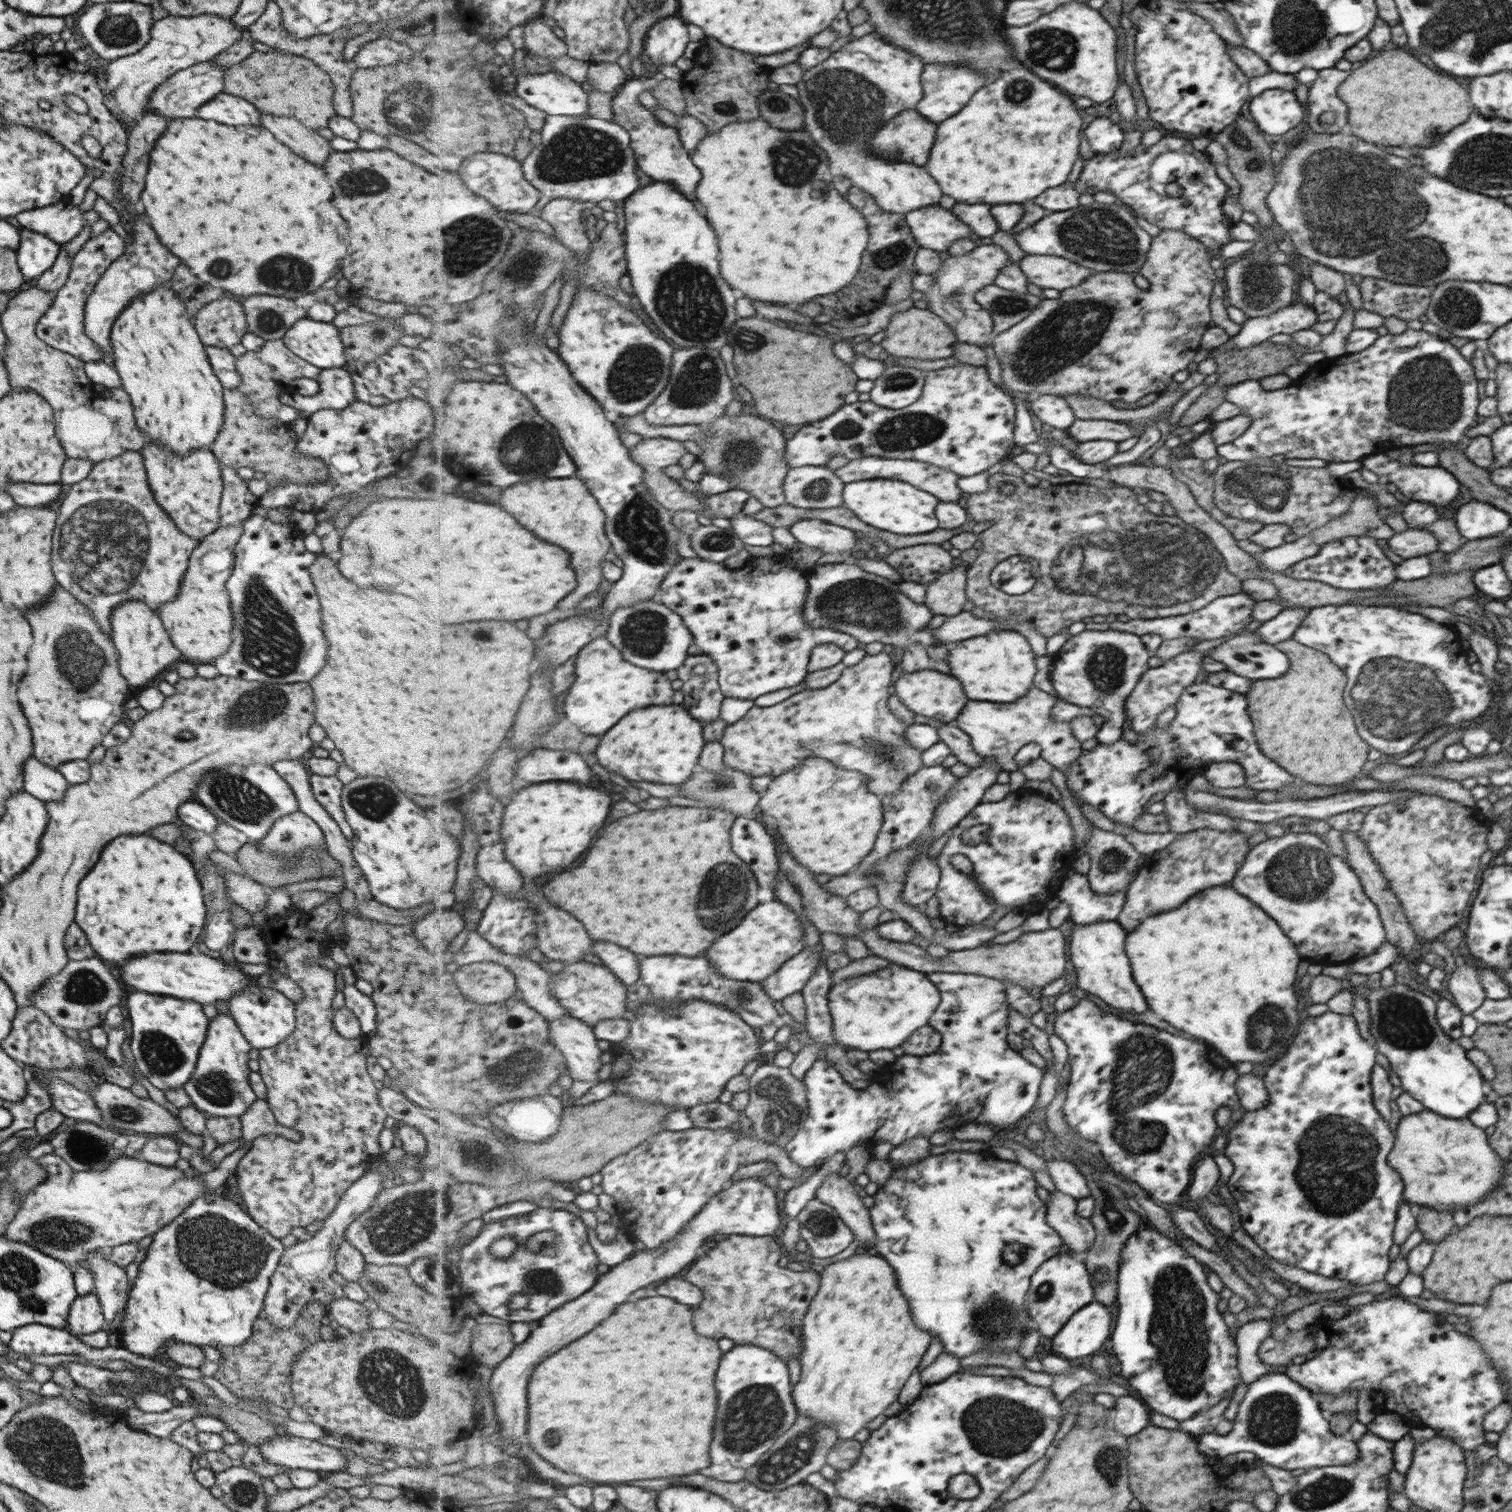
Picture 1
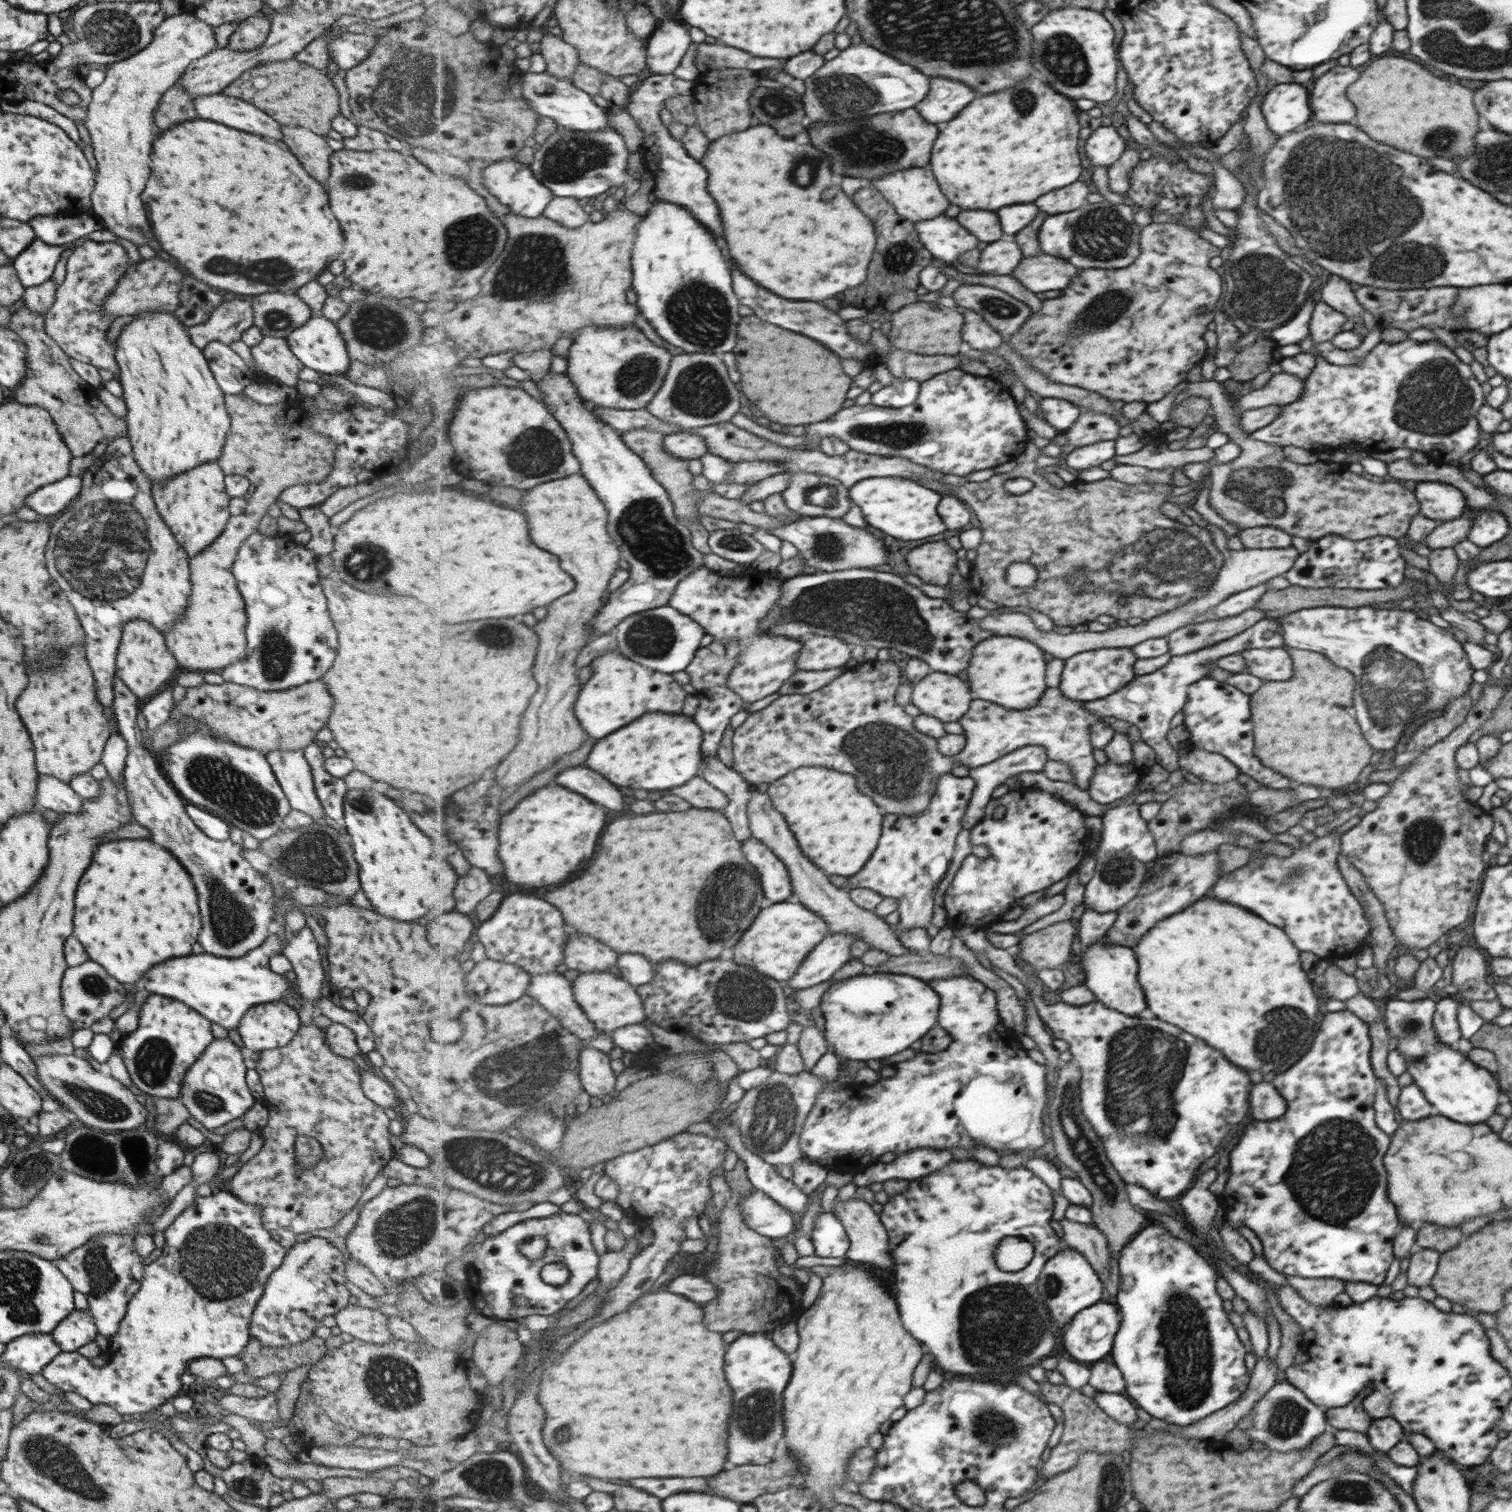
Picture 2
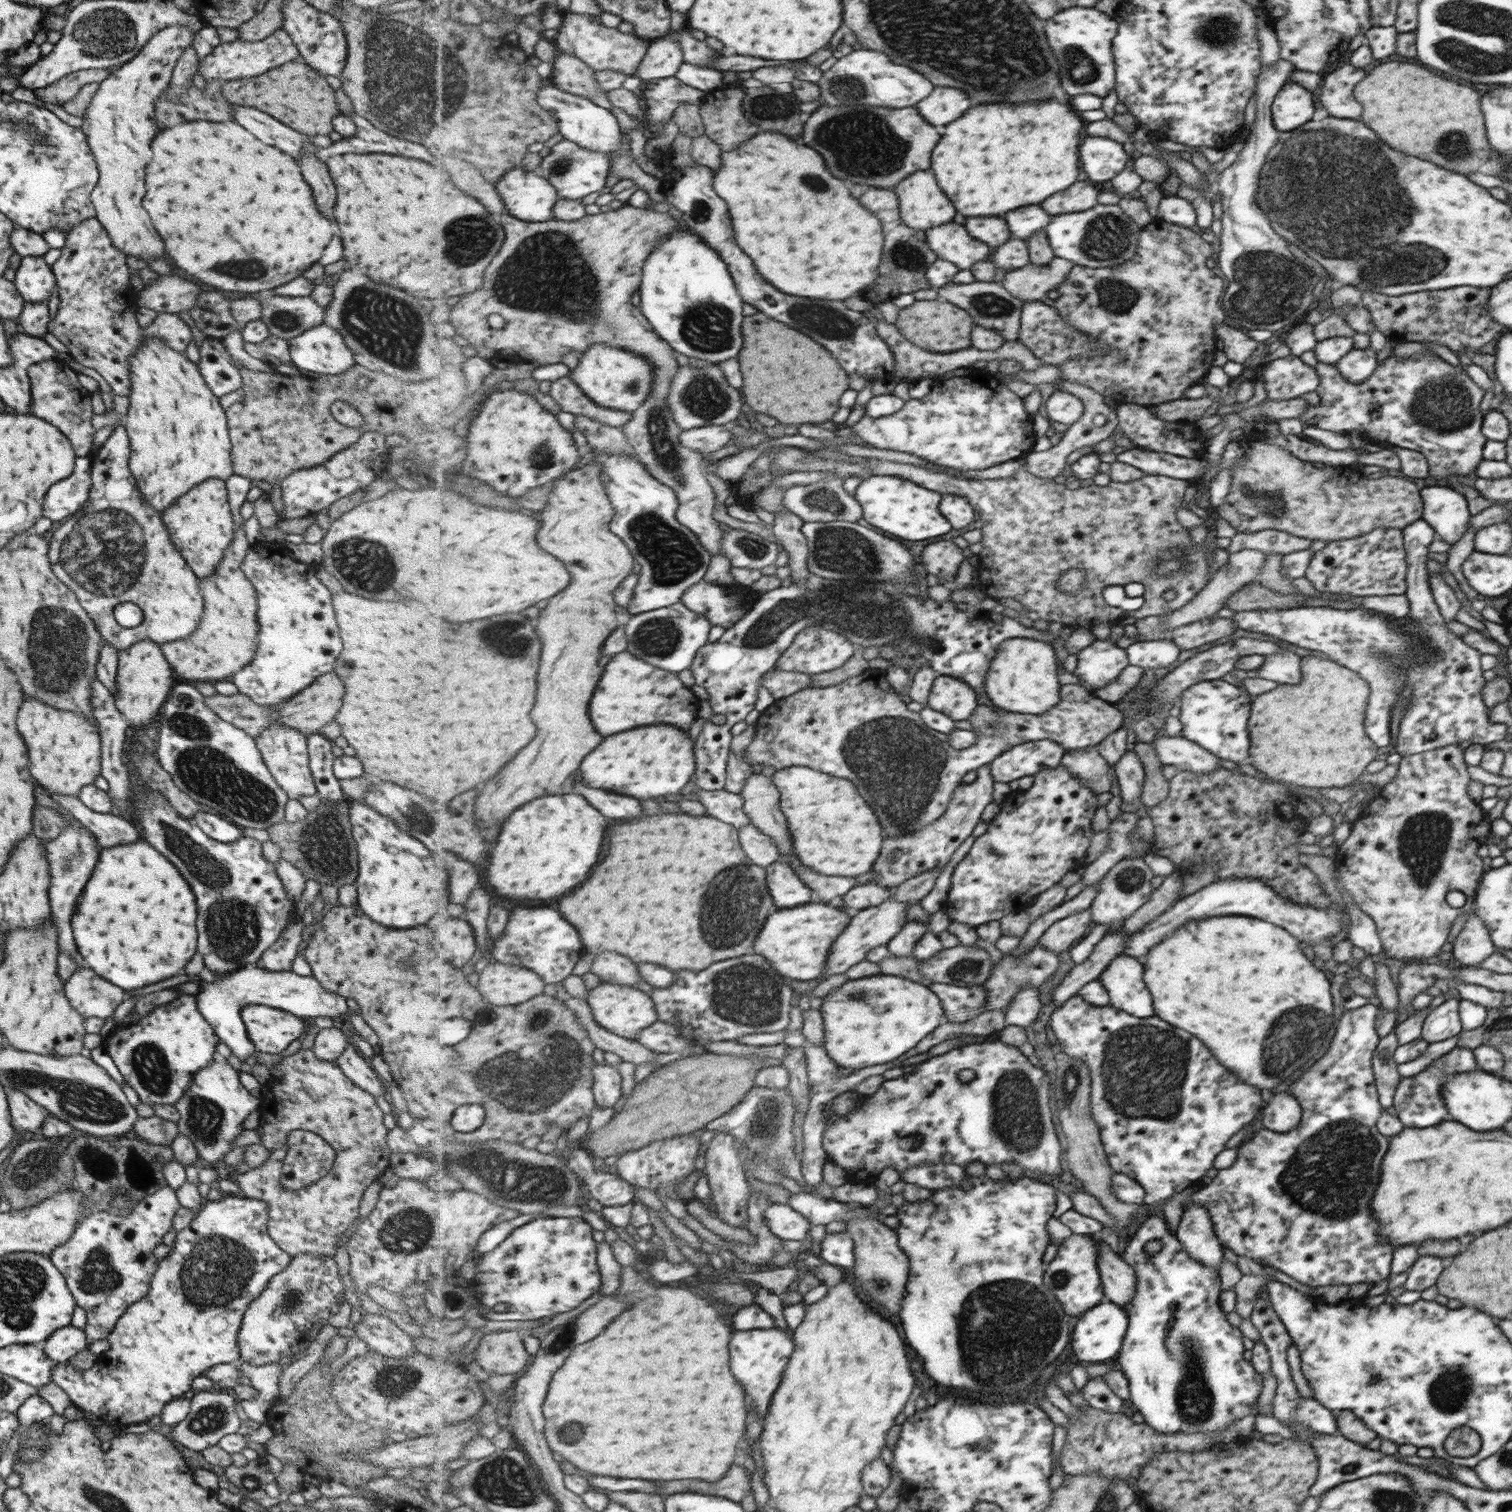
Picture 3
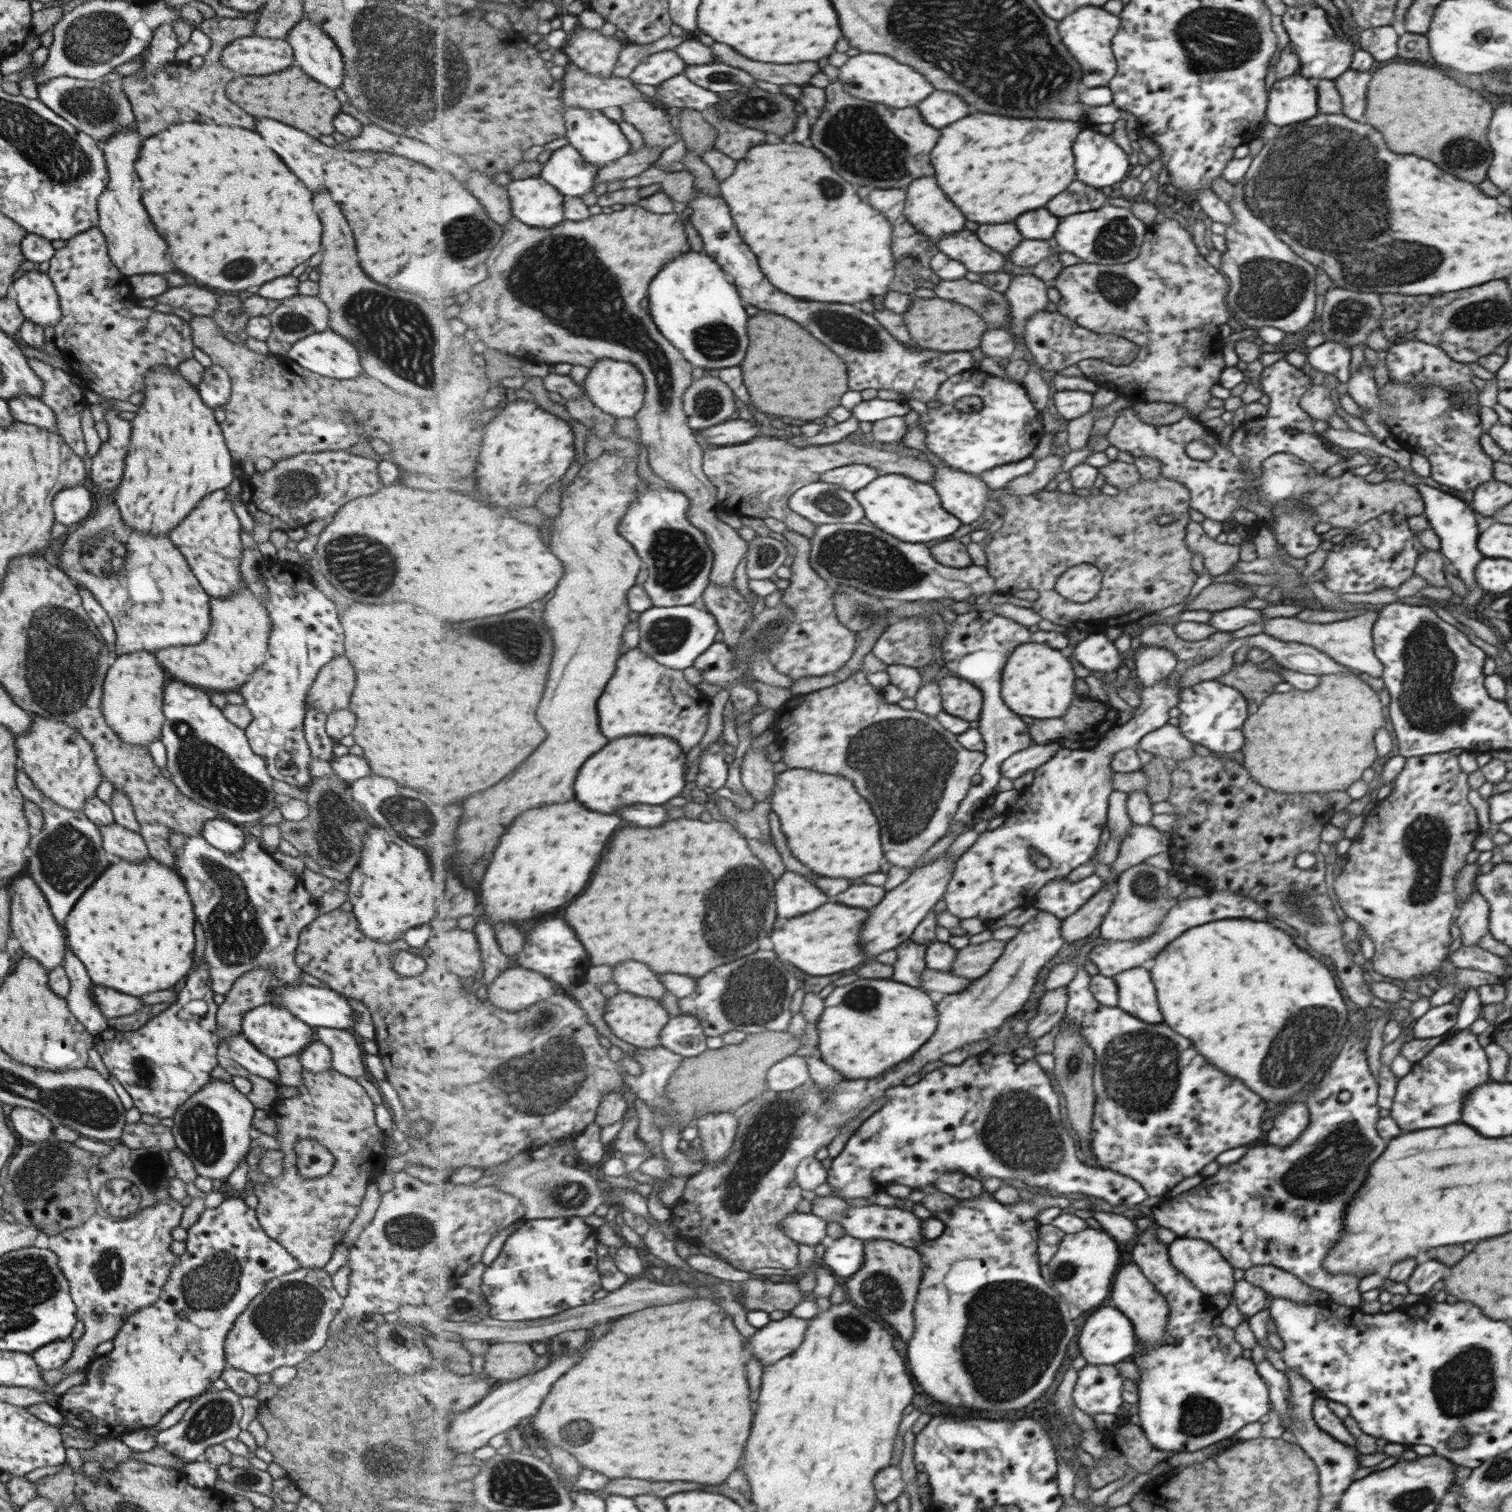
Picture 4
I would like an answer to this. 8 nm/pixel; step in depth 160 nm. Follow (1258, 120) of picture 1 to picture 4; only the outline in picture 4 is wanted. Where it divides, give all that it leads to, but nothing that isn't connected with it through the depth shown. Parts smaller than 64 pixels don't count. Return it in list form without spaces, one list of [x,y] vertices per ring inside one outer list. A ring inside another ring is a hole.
[[[1297,72],[1275,81],[1267,102],[1268,124],[1285,126],[1313,118],[1317,115],[1315,96],[1318,94],[1314,83]]]

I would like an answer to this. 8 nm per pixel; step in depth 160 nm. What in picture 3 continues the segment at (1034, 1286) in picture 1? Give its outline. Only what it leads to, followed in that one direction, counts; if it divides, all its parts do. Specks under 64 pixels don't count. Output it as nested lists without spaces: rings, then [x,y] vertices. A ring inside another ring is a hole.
[[[1073,1234],[1061,1243],[1054,1259],[1047,1264],[1044,1282],[1062,1302],[1065,1313],[1079,1316],[1095,1308],[1103,1298],[1098,1267],[1099,1243],[1093,1236]]]

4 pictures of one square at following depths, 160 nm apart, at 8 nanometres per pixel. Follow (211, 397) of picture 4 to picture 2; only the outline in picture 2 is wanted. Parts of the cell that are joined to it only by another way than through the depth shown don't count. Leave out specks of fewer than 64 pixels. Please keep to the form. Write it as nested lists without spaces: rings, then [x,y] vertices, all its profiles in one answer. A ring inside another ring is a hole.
[[[209,342],[201,349],[201,354],[207,359],[209,370],[225,396],[240,394],[252,382],[254,374],[250,368],[227,345]]]

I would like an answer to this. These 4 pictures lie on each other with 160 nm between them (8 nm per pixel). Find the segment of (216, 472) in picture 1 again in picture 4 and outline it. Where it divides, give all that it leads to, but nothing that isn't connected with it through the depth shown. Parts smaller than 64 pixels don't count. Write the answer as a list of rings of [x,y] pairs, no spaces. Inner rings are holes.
[[[223,489],[214,490],[199,499],[194,509],[187,513],[166,535],[173,546],[184,556],[201,588],[213,598],[234,595],[241,584],[239,559],[241,540],[239,520]]]

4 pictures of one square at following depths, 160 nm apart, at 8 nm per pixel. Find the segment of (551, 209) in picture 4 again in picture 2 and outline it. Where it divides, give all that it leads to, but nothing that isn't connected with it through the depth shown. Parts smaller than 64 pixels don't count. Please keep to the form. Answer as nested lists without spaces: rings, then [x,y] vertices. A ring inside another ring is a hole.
[[[515,159],[495,161],[482,170],[483,185],[490,194],[505,204],[515,215],[526,218],[538,218],[546,213],[547,206],[554,200],[553,191],[546,184],[539,182],[529,166]]]

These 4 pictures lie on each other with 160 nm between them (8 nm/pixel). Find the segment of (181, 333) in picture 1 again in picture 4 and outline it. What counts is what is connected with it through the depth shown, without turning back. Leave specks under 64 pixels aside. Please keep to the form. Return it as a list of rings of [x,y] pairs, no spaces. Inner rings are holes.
[[[155,365],[144,376],[141,402],[130,420],[130,441],[124,458],[121,483],[114,501],[122,521],[134,531],[167,534],[206,494],[225,489],[233,480],[232,458],[227,450],[213,411],[202,401],[198,390],[178,370]]]

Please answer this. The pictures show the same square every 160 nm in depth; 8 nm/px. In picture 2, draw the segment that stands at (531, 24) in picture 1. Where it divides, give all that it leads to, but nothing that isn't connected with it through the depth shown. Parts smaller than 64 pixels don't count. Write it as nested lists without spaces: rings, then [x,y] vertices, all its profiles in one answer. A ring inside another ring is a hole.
[[[543,27],[543,36],[540,40],[542,46],[542,56],[546,63],[546,71],[549,74],[558,76],[562,79],[569,79],[572,82],[572,76],[578,69],[578,66],[582,64],[582,60],[578,50],[571,43],[568,43],[561,35],[553,35],[545,31]]]

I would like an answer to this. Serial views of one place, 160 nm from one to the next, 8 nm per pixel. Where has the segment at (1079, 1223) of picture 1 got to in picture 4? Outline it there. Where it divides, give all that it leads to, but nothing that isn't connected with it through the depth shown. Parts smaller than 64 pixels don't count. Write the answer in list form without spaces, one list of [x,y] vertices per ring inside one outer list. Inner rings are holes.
[[[1135,1263],[1119,1265],[1118,1272],[1114,1274],[1113,1284],[1110,1286],[1110,1298],[1113,1307],[1129,1319],[1135,1338],[1139,1339],[1144,1347],[1154,1347],[1171,1340],[1166,1336],[1166,1322],[1169,1320],[1171,1308],[1167,1307],[1162,1294],[1155,1290],[1153,1283]]]

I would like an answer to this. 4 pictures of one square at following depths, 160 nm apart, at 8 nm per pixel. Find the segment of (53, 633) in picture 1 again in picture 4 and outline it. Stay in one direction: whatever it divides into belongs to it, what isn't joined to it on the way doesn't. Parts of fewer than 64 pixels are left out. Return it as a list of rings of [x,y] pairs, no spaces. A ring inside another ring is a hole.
[[[32,713],[31,728],[15,738],[15,748],[19,764],[42,797],[66,809],[81,811],[85,799],[95,795],[95,788],[103,778],[91,745],[63,722],[53,722]]]

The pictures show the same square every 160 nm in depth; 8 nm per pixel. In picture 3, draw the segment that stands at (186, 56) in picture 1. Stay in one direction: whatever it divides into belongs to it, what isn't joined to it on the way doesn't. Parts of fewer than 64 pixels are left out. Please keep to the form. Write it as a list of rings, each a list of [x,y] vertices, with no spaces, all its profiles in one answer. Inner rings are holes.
[[[173,25],[166,26],[163,30],[159,30],[159,32],[156,32],[153,34],[153,36],[151,36],[151,38],[149,38],[149,40],[139,49],[139,52],[137,52],[133,58],[130,58],[122,65],[118,65],[117,68],[113,68],[113,71],[111,71],[99,83],[98,90],[93,94],[93,97],[90,99],[88,107],[86,108],[86,143],[90,148],[98,170],[98,179],[96,185],[90,192],[90,201],[95,214],[94,218],[99,222],[99,224],[102,225],[103,230],[105,230],[109,240],[111,240],[111,246],[113,246],[115,250],[119,250],[119,252],[123,253],[125,256],[131,255],[141,257],[141,260],[147,260],[147,258],[143,258],[143,256],[161,256],[161,254],[163,254],[163,242],[161,242],[161,238],[155,234],[155,230],[153,230],[153,226],[151,226],[151,222],[149,222],[149,216],[147,216],[147,214],[145,214],[145,210],[141,208],[141,196],[143,196],[143,192],[145,192],[145,188],[143,188],[143,186],[145,186],[145,184],[143,184],[143,168],[145,168],[145,164],[147,164],[147,162],[149,162],[149,158],[151,158],[149,144],[151,144],[153,136],[157,134],[157,125],[154,115],[154,102],[158,100],[160,92],[162,92],[168,86],[168,82],[170,81],[171,73],[174,69],[176,61],[182,55],[184,48],[192,46],[194,36],[195,32],[193,32],[188,26]]]

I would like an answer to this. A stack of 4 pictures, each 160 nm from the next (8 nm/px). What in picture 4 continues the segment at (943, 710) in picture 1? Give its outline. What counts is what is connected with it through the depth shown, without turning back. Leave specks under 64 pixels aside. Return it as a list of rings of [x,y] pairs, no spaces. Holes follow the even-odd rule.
[[[953,674],[939,682],[943,698],[943,709],[952,716],[968,722],[980,721],[984,696],[972,682]]]

